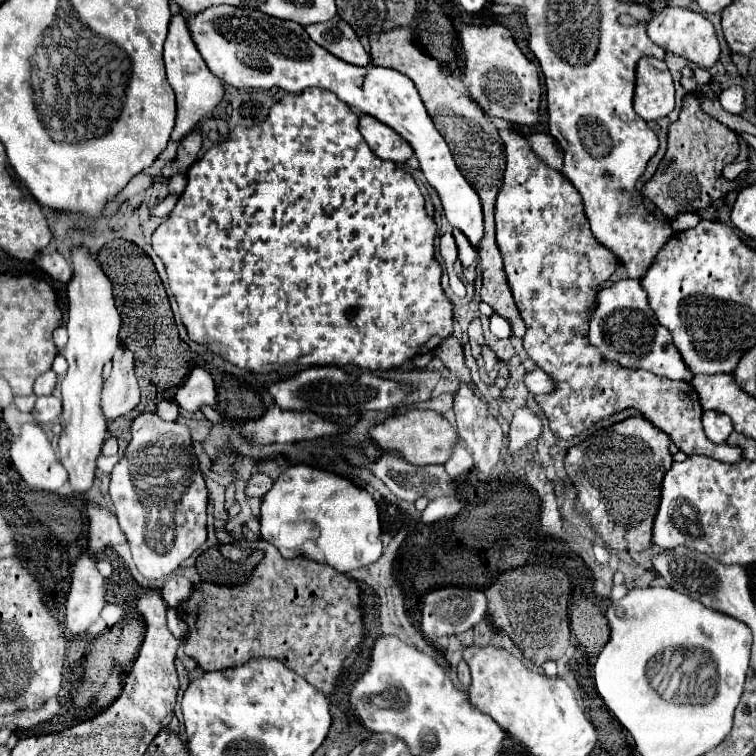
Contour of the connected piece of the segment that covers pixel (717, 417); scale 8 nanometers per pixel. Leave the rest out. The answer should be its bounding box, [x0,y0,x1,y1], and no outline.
[703,411,733,443]

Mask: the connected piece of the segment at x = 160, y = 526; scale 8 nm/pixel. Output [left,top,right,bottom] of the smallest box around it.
[109,413,207,579]

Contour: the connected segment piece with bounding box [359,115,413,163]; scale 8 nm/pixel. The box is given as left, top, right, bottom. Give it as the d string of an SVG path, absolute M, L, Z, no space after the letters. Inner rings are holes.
M361 115L359 119L359 129L363 139L367 141L367 145L371 147L371 151L385 159L385 161L393 161L393 163L405 163L411 155L413 149L411 145L397 133L393 133L393 129L381 125L377 119L373 117L365 117Z

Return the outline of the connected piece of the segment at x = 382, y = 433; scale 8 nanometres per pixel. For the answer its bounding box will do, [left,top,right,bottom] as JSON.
[369,411,457,467]

